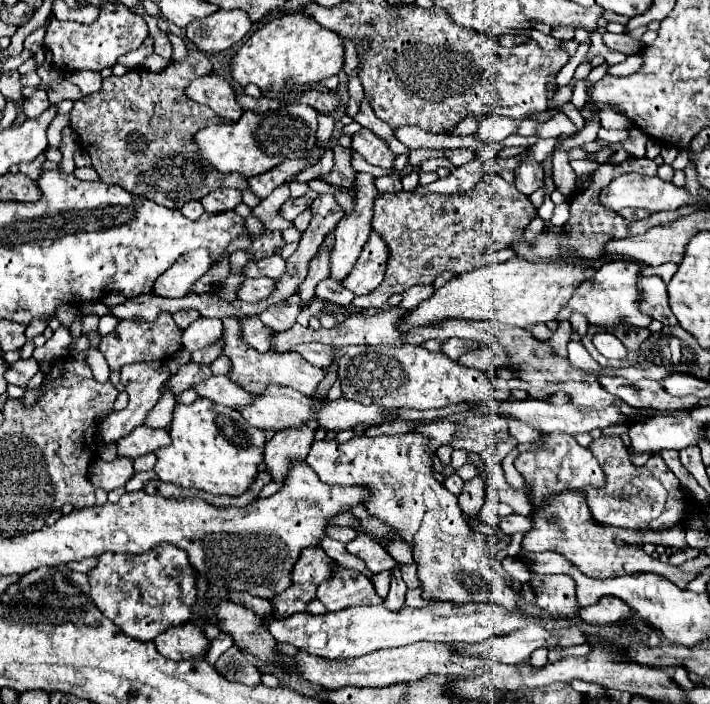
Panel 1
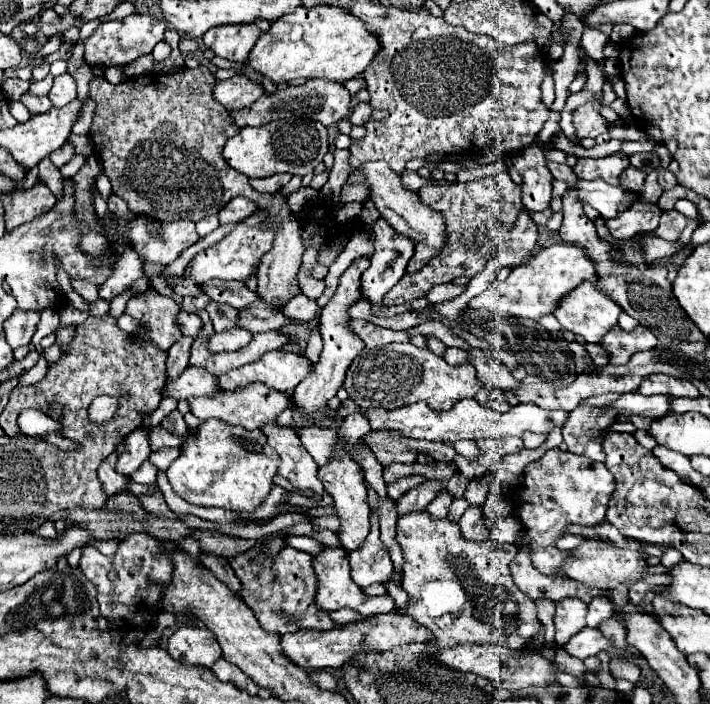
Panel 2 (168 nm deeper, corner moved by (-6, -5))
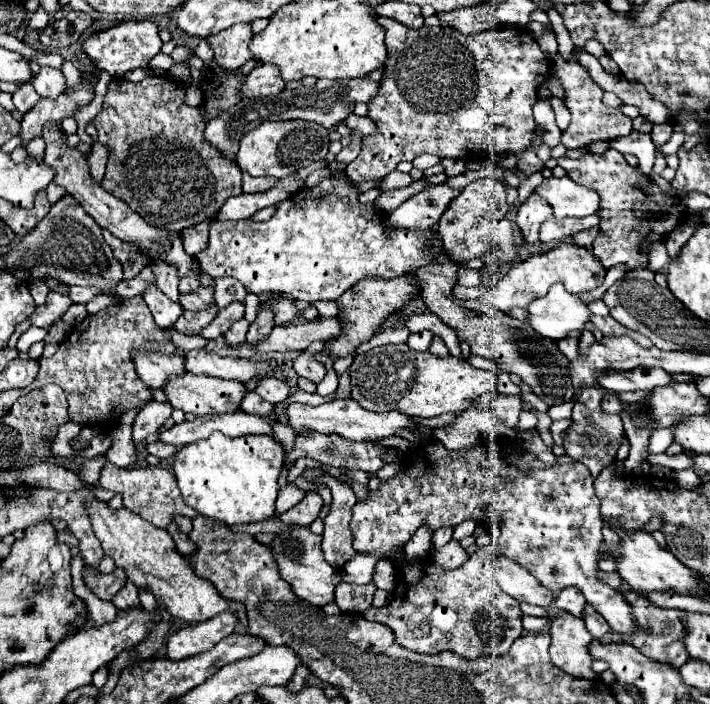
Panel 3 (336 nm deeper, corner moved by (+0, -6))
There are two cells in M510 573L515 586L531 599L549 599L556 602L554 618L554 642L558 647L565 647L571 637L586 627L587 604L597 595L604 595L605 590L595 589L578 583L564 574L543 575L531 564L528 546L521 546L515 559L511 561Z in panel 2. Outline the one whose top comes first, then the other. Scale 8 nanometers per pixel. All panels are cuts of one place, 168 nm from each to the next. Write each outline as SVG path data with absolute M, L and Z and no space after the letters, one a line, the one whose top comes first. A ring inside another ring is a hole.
M521 546L515 559L511 561L510 573L515 586L531 599L549 599L554 602L573 597L586 604L605 590L595 589L578 583L564 574L543 575L531 564L528 546Z
M566 597L556 602L554 642L565 647L571 637L586 627L587 604L580 599Z

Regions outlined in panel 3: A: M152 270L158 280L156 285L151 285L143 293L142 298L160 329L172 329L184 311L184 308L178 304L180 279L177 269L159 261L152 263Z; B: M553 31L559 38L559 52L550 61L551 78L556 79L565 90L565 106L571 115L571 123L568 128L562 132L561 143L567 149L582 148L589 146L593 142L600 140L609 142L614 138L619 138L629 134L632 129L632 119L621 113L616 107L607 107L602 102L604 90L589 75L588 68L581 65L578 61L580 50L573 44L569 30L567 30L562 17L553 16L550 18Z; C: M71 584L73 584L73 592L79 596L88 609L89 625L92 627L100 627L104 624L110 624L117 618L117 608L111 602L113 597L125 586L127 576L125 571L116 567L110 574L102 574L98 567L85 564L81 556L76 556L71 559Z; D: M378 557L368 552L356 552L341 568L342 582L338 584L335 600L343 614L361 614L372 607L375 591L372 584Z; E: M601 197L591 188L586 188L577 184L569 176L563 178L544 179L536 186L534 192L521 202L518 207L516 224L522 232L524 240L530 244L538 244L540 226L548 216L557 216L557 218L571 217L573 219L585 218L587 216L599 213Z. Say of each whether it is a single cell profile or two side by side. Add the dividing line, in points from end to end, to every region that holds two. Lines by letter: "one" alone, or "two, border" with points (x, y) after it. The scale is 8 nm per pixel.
A: two, border (155, 286), (172, 301), (178, 302)
B: two, border (576, 48), (570, 53), (568, 58), (557, 53)
C: two, border (84, 563), (81, 569), (84, 583), (97, 597), (110, 602)
D: two, border (342, 581), (356, 584), (371, 583)
E: two, border (534, 191), (547, 202), (553, 214)

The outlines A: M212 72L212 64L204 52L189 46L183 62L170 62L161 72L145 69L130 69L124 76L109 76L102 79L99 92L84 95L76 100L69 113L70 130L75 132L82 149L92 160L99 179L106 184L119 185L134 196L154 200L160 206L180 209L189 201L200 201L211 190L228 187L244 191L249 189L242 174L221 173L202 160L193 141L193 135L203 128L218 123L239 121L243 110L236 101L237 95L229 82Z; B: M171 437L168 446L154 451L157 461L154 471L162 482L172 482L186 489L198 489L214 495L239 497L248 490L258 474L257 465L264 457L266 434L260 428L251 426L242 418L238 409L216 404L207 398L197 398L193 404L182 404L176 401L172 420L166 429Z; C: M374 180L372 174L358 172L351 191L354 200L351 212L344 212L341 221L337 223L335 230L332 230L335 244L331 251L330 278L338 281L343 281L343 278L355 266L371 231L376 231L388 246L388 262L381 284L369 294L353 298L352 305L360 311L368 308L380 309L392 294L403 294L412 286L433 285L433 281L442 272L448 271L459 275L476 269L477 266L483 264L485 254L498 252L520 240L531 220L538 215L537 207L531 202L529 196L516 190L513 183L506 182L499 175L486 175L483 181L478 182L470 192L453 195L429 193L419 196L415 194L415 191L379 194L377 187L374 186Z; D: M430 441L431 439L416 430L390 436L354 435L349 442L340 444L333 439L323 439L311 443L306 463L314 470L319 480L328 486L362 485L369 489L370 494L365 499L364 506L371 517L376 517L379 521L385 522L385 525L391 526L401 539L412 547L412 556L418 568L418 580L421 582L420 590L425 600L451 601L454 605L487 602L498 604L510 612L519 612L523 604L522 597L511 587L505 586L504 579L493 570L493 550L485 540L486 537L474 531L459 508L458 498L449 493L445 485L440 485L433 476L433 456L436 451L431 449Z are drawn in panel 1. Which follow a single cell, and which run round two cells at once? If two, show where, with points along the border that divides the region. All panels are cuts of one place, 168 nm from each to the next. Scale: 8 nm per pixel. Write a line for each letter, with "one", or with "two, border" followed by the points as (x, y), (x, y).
A: two, border (210, 74), (193, 79), (186, 86), (184, 93), (191, 99), (207, 105), (228, 121)
B: one
C: two, border (379, 194), (373, 203), (372, 230)
D: one

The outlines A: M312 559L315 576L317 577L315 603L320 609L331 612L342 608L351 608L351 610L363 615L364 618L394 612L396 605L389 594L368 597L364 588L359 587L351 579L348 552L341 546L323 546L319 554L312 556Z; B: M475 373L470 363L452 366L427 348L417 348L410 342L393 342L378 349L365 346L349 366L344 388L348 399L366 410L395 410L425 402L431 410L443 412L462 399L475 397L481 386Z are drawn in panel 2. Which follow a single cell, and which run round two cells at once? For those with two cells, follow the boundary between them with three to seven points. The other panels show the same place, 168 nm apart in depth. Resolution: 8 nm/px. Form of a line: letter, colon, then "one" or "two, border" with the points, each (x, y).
A: one
B: one

